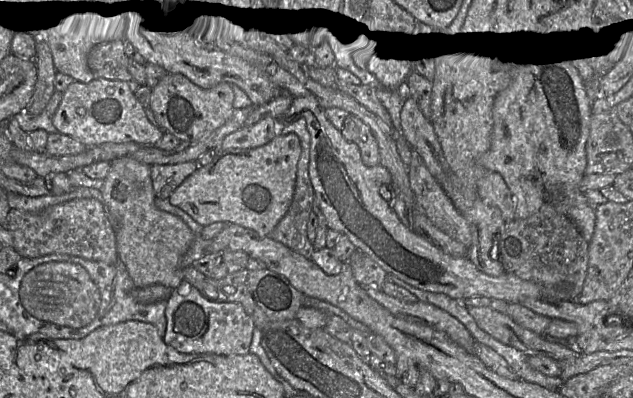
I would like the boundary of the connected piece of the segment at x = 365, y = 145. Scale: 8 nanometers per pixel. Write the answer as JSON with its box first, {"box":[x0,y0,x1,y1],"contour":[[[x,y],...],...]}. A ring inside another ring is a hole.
{"box":[342,115,381,167],"contour":[[[351,115],[342,132],[346,139],[358,145],[364,164],[369,167],[381,164],[378,141],[371,128],[360,118]]]}

